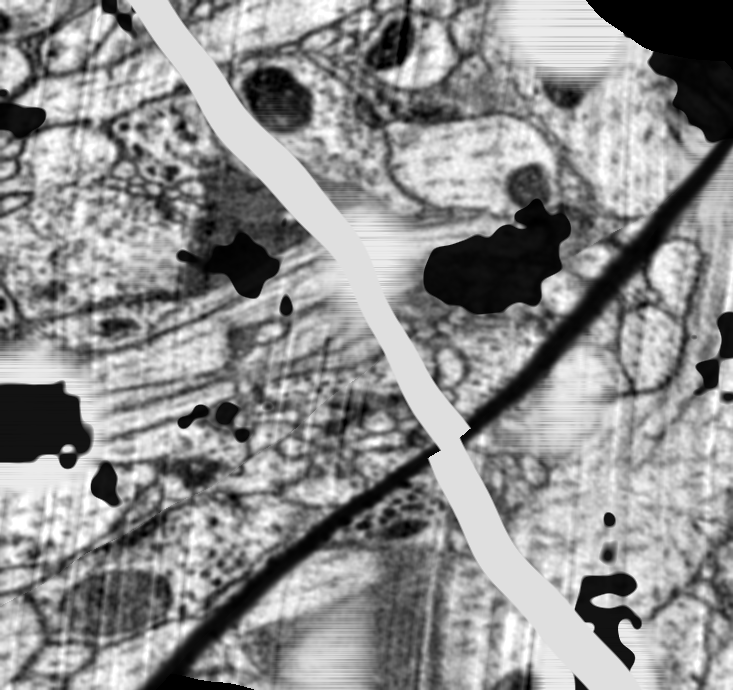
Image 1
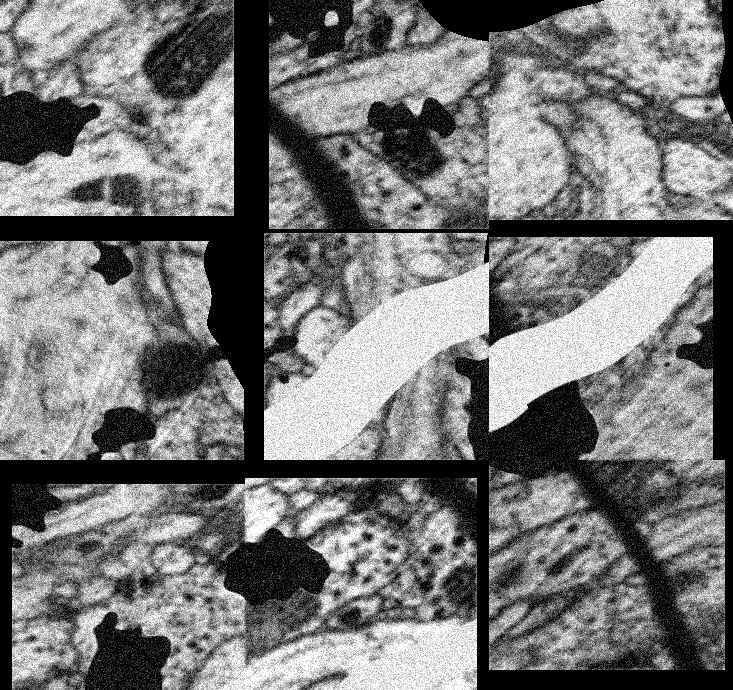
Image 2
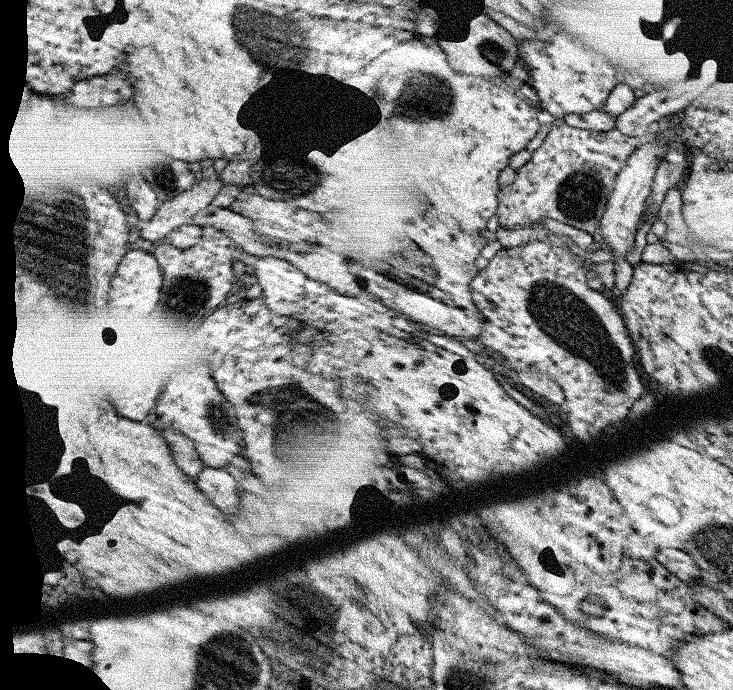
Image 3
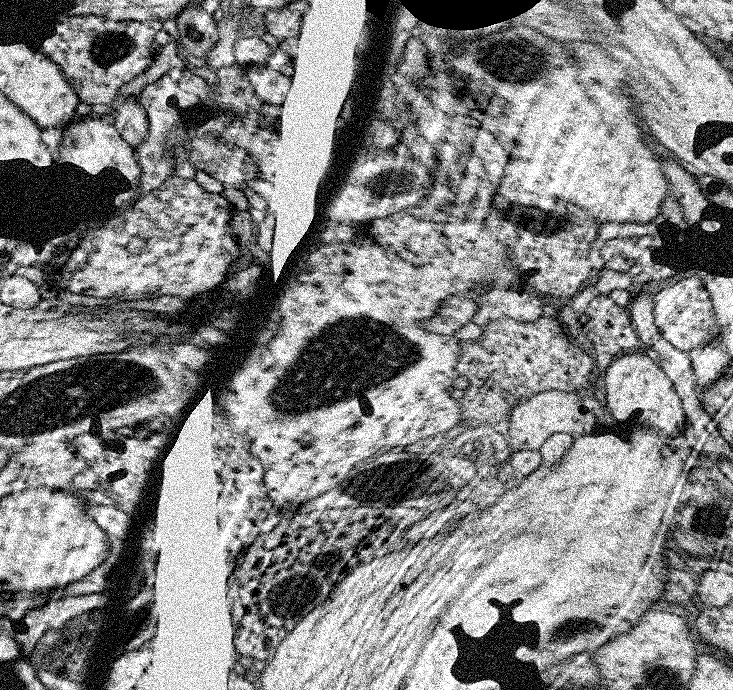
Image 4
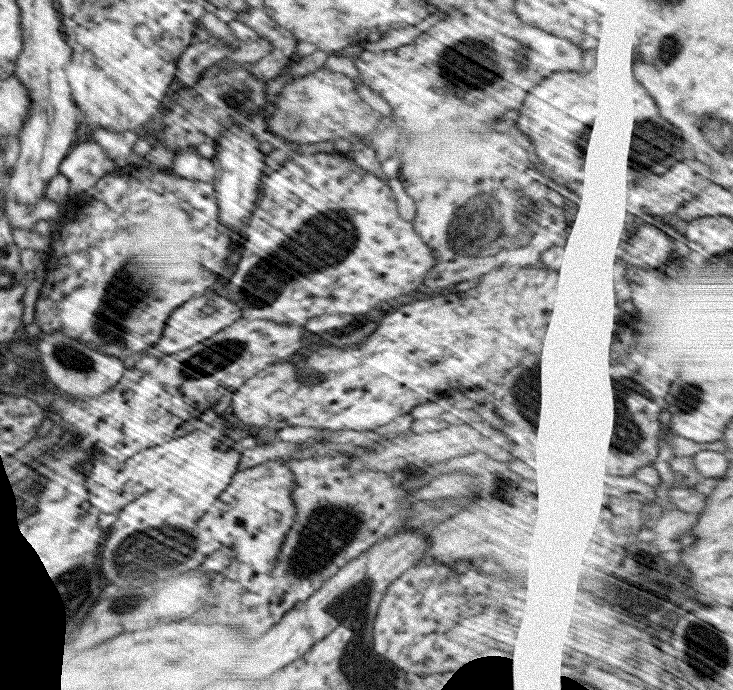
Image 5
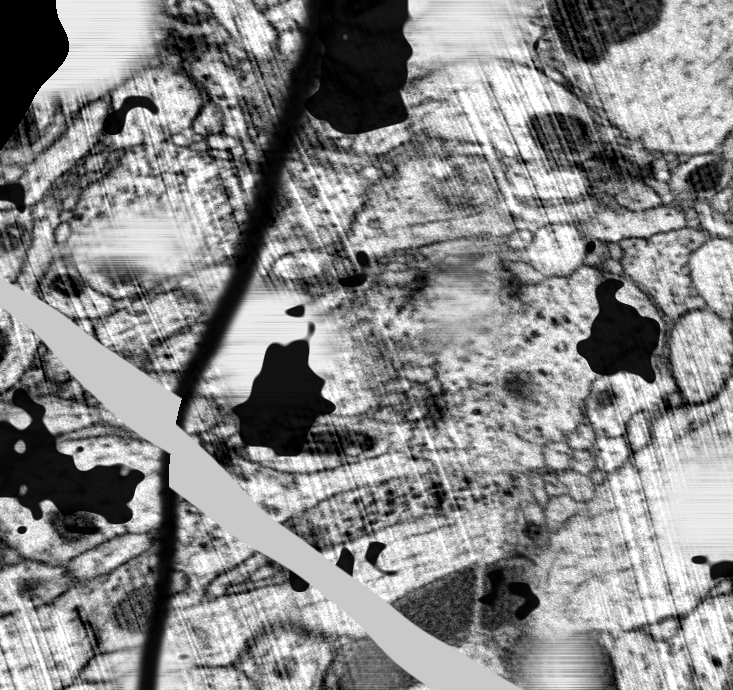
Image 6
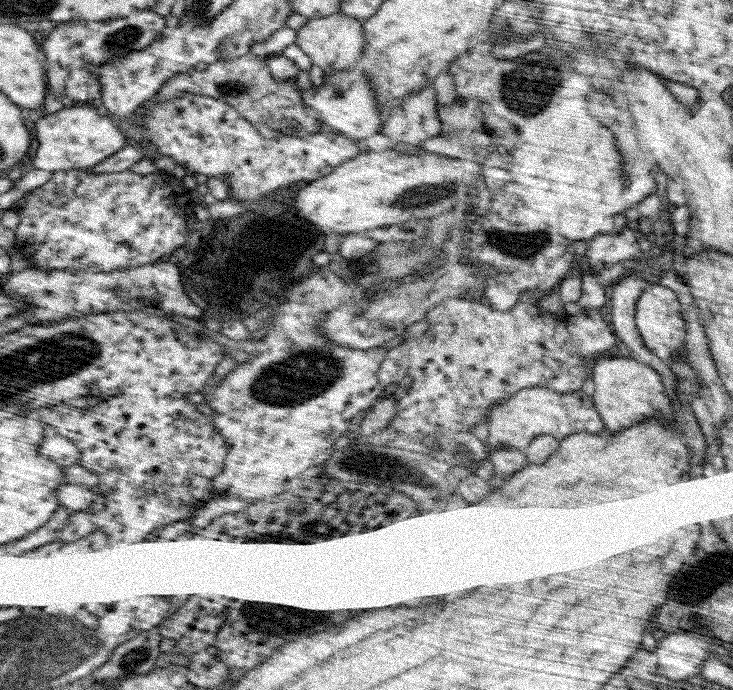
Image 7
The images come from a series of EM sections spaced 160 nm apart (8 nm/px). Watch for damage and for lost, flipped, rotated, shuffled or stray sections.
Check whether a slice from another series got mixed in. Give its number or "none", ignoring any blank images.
none

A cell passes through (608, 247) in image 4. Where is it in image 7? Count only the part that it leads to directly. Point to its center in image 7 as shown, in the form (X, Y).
(604, 251)

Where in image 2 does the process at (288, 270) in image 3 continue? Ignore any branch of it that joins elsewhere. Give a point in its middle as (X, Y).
(170, 558)

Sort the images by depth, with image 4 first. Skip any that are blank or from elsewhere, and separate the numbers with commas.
4, 7, 2, 1, 6, 3, 5

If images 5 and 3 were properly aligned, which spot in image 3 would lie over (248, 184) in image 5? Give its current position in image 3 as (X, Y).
(618, 267)

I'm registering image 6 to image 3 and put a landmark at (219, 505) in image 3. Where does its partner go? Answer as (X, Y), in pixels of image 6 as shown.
(634, 469)

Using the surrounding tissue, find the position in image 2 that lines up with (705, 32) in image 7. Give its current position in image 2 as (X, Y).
(633, 18)

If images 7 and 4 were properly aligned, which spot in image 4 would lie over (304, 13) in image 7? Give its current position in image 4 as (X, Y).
(285, 22)

